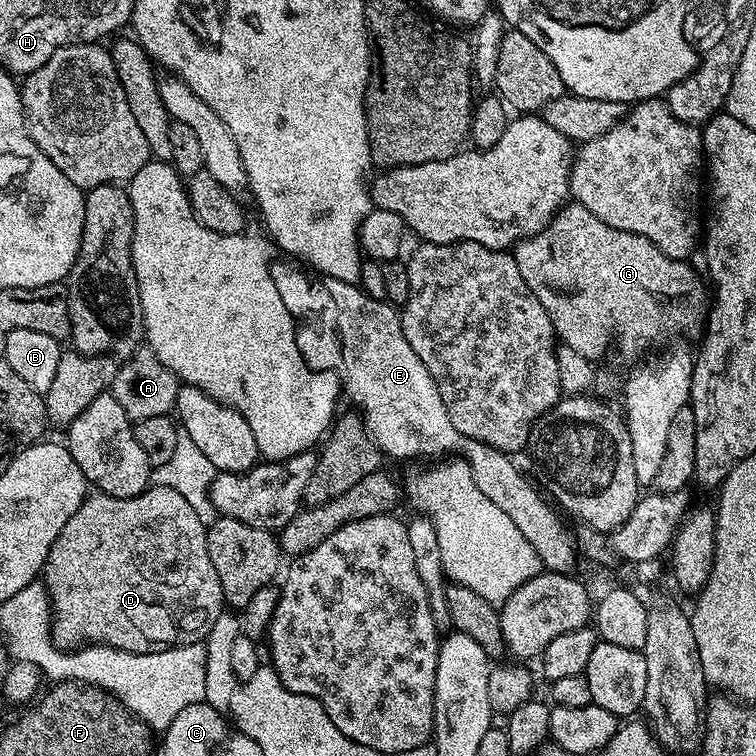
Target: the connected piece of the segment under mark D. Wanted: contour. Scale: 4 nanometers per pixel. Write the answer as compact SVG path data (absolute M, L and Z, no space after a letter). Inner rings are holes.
M149 486L134 498L114 498L102 491L85 496L70 522L62 526L62 534L54 538L42 573L52 603L52 635L57 645L105 644L134 654L150 654L204 642L218 616L226 611L222 582L218 582L210 550L206 550L207 533L206 525L194 514L194 506L170 486Z

